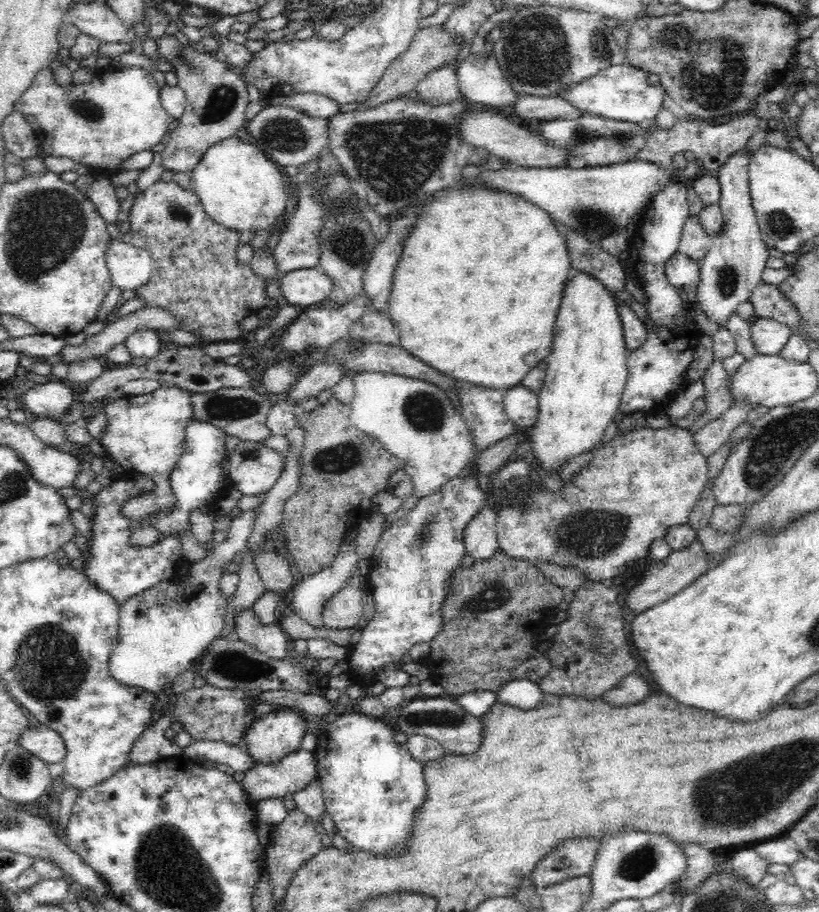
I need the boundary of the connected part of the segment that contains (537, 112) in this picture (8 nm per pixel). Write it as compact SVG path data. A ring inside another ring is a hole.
M520 94L512 106L514 116L521 117L519 121L522 125L530 125L533 120L564 119L576 120L585 112L573 107L573 104L565 98L534 96L530 94Z

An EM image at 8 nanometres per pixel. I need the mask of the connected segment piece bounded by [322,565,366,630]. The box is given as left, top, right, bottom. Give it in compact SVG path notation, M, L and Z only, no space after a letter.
M357 565L346 586L340 588L326 601L322 609L324 627L343 630L358 624L362 619L363 596L366 592L366 589L361 587L363 581L365 579L360 575Z

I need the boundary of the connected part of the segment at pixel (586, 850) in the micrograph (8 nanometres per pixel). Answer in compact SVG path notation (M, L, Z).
M592 837L562 840L538 861L528 879L540 889L568 878L586 876L594 864L598 846L598 839Z

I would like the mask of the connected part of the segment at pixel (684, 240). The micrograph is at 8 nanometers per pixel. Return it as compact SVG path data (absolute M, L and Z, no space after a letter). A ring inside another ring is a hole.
M692 215L683 226L678 252L699 262L705 258L706 253L710 250L713 243L712 237L702 228L699 218Z

